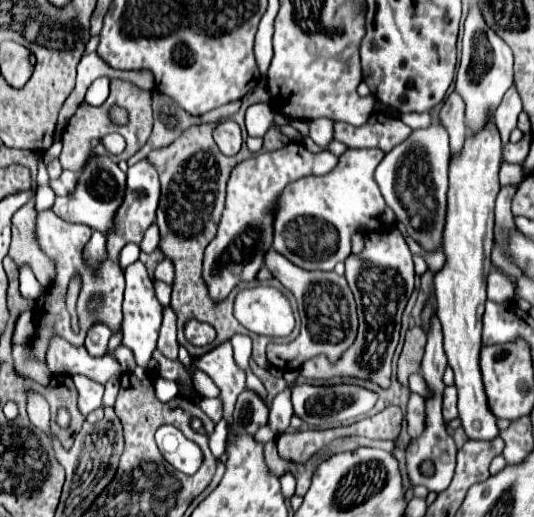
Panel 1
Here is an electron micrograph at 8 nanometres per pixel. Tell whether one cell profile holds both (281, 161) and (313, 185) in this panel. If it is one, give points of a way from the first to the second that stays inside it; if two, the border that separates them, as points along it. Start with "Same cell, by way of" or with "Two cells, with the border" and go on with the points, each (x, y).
Two cells, with the border (272, 247), (274, 205), (279, 194), (285, 189), (285, 186), (305, 176), (326, 174), (337, 167), (337, 162)

